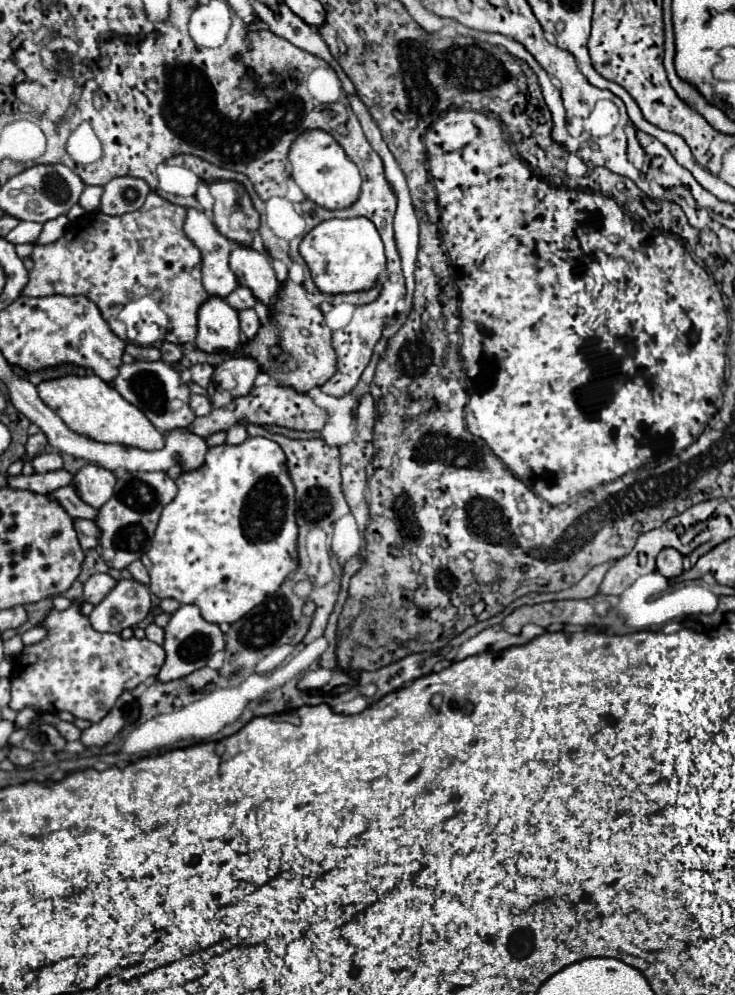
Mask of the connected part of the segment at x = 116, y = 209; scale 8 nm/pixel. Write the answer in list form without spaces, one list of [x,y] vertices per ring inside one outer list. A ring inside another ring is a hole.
[[[132,176],[114,178],[104,186],[100,210],[110,216],[122,216],[134,212],[144,204],[148,192],[150,186],[140,178],[132,178]]]

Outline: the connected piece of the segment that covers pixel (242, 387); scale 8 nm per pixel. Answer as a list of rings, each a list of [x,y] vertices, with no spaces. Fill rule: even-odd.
[[[240,356],[240,358],[230,358],[230,360],[224,360],[222,364],[218,364],[218,370],[228,370],[232,372],[232,378],[236,382],[236,386],[230,390],[230,394],[234,398],[238,396],[244,396],[248,394],[248,390],[252,390],[254,386],[254,380],[260,372],[260,366],[254,358],[248,358],[248,356]]]

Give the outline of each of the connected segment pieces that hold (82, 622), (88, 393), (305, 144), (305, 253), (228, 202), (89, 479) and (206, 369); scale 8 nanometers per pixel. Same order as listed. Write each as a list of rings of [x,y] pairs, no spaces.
[[[76,598],[72,600],[70,608],[66,610],[56,610],[52,608],[46,618],[40,622],[42,628],[48,630],[46,638],[38,644],[24,646],[24,650],[14,656],[12,664],[12,676],[10,676],[10,708],[12,710],[22,710],[22,708],[34,708],[36,712],[72,712],[76,718],[84,718],[88,722],[100,722],[108,710],[114,706],[116,698],[124,690],[134,690],[138,684],[142,684],[146,678],[156,676],[164,664],[164,648],[160,644],[150,642],[148,638],[128,638],[124,640],[120,634],[100,634],[90,626],[88,616],[82,612],[82,600]]]
[[[66,374],[62,378],[40,382],[36,390],[40,400],[50,410],[56,410],[56,414],[60,414],[60,418],[66,422],[70,430],[82,436],[106,444],[112,442],[112,444],[136,446],[142,450],[158,450],[164,446],[164,434],[158,432],[136,406],[126,402],[112,386],[108,386],[96,374],[88,374],[88,376]]]
[[[314,128],[298,134],[290,146],[288,162],[294,182],[302,188],[306,198],[316,202],[318,206],[328,210],[338,210],[338,208],[348,208],[350,204],[356,202],[362,184],[360,172],[356,164],[346,156],[342,146],[326,130]]]
[[[368,218],[350,220],[324,220],[314,226],[300,242],[300,254],[306,260],[312,280],[320,292],[340,294],[340,292],[360,292],[376,284],[380,270],[386,266],[384,244],[376,226]]]
[[[232,180],[210,182],[210,194],[214,196],[214,224],[236,244],[252,246],[252,238],[258,232],[260,216],[252,206],[246,188]]]
[[[96,464],[82,466],[72,478],[72,486],[78,492],[78,496],[92,508],[100,508],[110,500],[114,484],[116,476],[110,470],[104,470]]]
[[[196,364],[190,368],[192,380],[196,384],[200,384],[202,388],[206,388],[212,382],[212,372],[214,372],[214,366],[210,366],[210,364]]]

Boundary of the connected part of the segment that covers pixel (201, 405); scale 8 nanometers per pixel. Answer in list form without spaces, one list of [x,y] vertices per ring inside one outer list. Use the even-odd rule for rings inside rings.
[[[192,394],[190,406],[192,406],[192,410],[194,410],[196,416],[204,416],[204,414],[212,412],[212,404],[210,404],[208,396],[196,396],[196,394]]]

